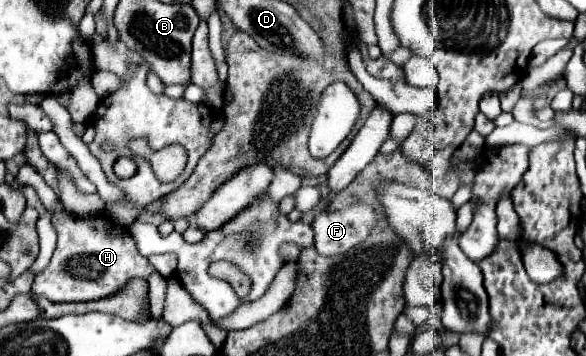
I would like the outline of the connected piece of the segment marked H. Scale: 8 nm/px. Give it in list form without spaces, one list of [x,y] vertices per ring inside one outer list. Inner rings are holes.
[[[65,213],[53,219],[57,231],[57,249],[45,271],[35,275],[31,293],[45,297],[53,303],[67,301],[93,301],[113,295],[129,279],[147,279],[153,273],[151,263],[137,251],[131,235],[125,229],[113,227],[105,213],[95,213],[87,217],[75,217]],[[77,257],[77,265],[67,265]]]

